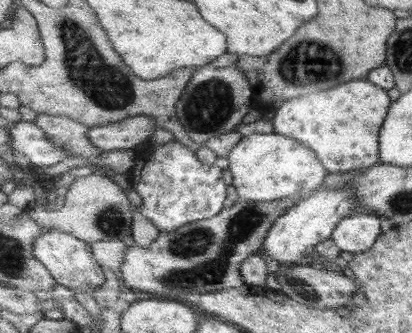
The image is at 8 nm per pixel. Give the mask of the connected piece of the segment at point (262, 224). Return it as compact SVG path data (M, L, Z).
M307 196L269 202L239 199L213 218L182 226L175 232L161 233L149 247L129 240L125 261L117 271L121 289L132 292L147 290L157 296L163 296L165 290L165 298L177 300L177 290L187 298L191 292L202 295L242 287L246 284L240 271L243 262L262 250L275 221L304 197Z

